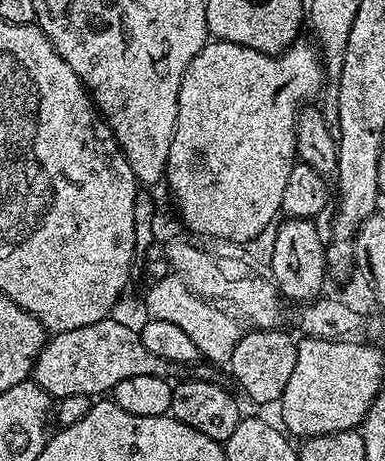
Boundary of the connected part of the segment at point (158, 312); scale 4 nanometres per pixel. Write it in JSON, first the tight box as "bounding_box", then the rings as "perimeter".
{"bounding_box":[147,275,241,362],"perimeter":[[[168,275],[162,277],[160,281],[154,282],[150,286],[152,289],[147,293],[147,314],[148,318],[156,317],[165,319],[165,323],[177,323],[193,343],[197,343],[200,354],[208,362],[215,361],[230,362],[233,355],[233,347],[237,347],[241,336],[241,328],[231,317],[226,317],[223,313],[218,313],[208,302],[199,297],[186,285],[178,275]]]}

